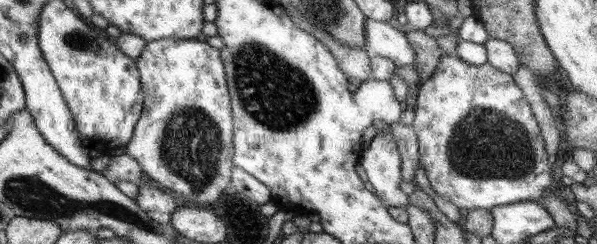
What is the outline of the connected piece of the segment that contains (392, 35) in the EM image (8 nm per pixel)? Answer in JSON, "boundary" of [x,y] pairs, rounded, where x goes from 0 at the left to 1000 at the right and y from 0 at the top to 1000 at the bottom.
{"boundary":[[[611,74],[611,205],[660,254],[665,275],[692,270],[693,201],[680,156],[678,127],[663,119],[650,90]]]}

